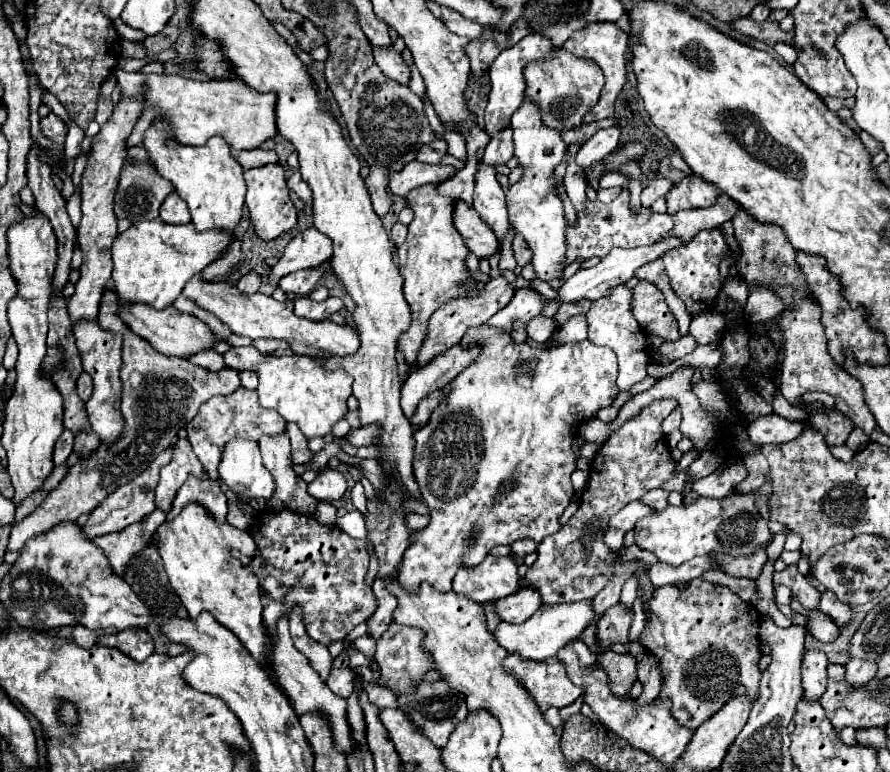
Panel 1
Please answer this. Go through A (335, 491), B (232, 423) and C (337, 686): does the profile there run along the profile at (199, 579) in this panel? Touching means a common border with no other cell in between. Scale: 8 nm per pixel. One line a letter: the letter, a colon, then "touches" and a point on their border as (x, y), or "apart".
A: apart
B: apart
C: touches (333, 691)

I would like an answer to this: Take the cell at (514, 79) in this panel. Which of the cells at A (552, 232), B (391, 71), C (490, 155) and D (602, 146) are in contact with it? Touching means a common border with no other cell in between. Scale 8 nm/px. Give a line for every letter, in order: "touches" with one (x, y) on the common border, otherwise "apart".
A: touches (514, 111)
B: apart
C: touches (500, 131)
D: apart

